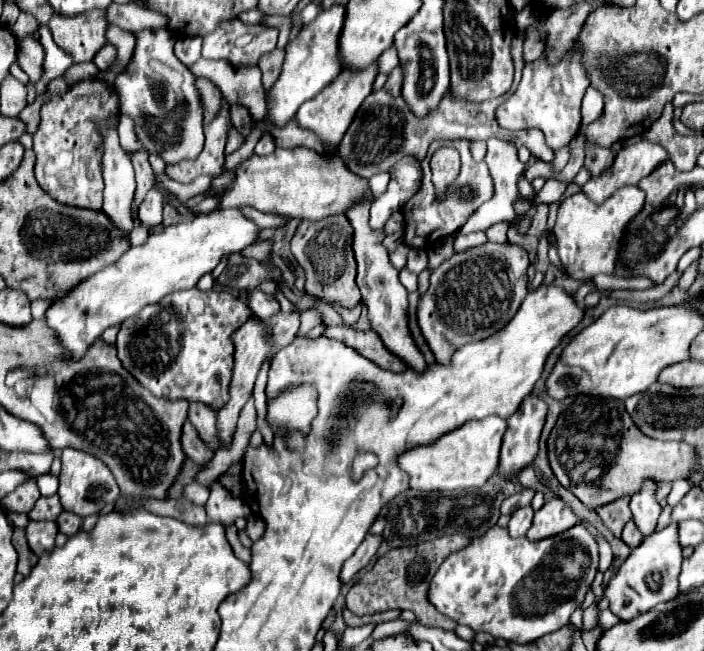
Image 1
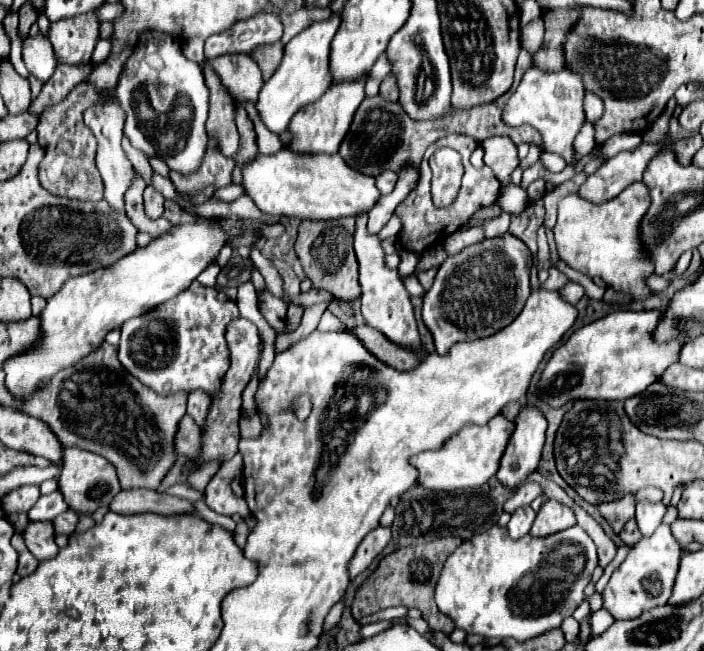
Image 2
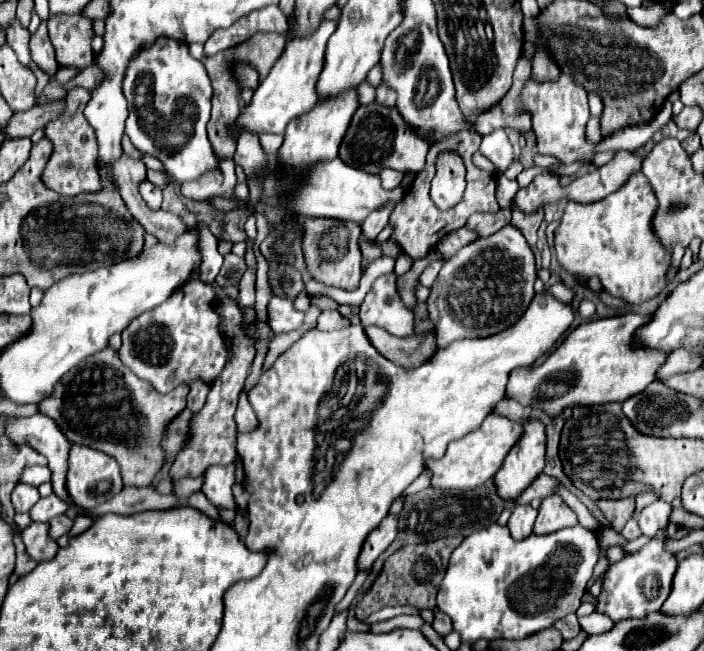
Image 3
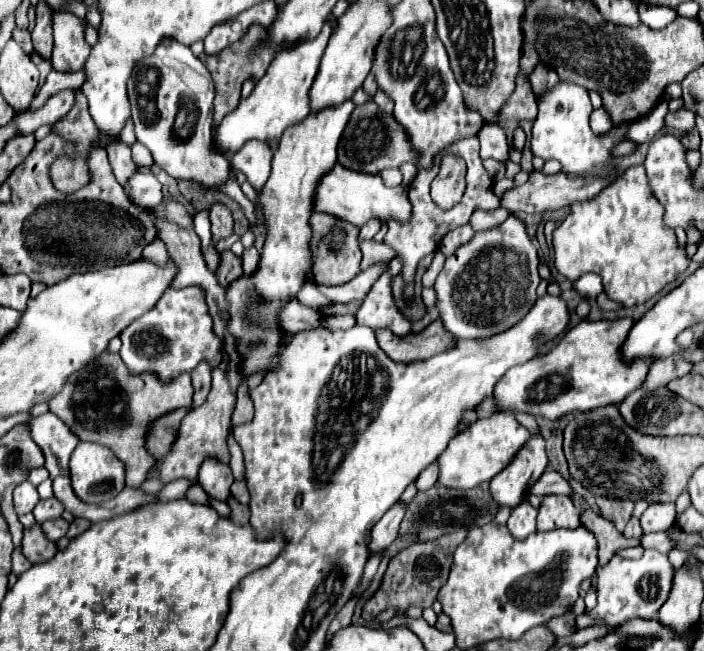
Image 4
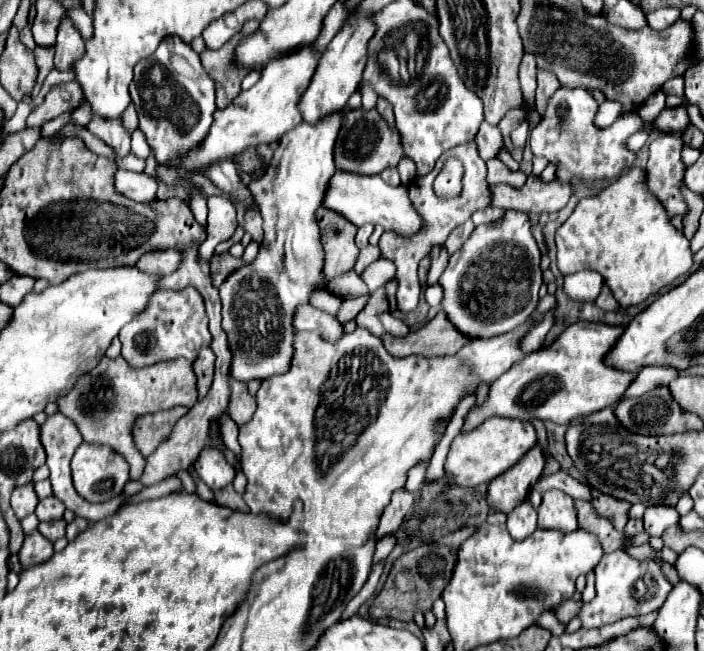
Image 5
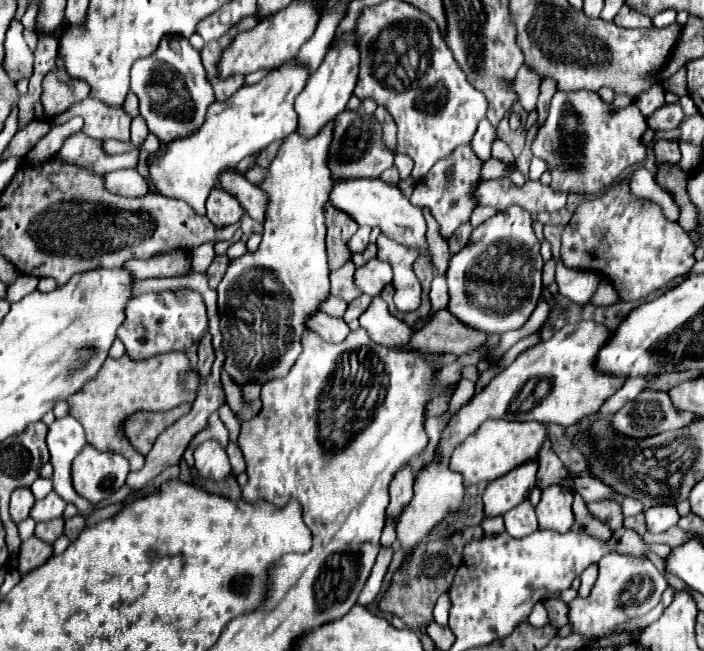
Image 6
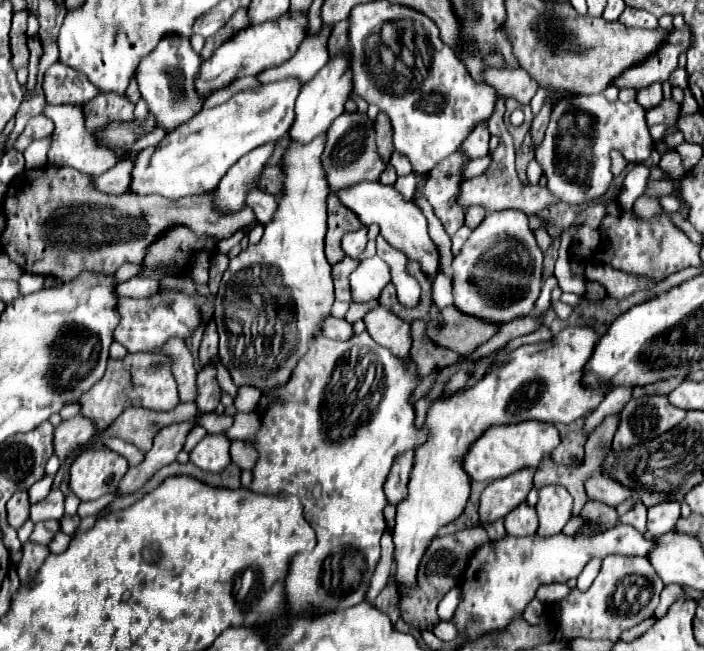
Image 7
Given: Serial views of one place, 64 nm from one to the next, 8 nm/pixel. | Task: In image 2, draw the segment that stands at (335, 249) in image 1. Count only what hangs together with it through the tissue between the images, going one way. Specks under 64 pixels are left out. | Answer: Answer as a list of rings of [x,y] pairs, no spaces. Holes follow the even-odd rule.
[[[354,218],[304,220],[298,228],[296,254],[302,262],[306,276],[312,280],[312,286],[324,288],[342,300],[354,300],[360,296],[358,264],[356,264],[356,252],[352,248],[354,230],[356,230]]]

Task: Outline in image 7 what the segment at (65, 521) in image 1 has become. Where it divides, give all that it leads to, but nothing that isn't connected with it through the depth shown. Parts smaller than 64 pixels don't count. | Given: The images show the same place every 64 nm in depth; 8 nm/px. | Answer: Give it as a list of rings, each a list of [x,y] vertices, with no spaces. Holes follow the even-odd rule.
[[[56,520],[38,522],[38,524],[34,526],[34,532],[32,532],[32,536],[30,536],[30,542],[46,546],[46,544],[48,544],[48,542],[54,538],[54,534],[56,534],[58,530],[60,530],[60,524],[58,524]]]

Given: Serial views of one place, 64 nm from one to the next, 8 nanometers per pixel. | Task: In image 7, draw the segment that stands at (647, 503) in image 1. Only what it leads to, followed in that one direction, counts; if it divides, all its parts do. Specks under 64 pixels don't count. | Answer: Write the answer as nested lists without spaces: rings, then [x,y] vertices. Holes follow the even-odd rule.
[[[660,502],[648,508],[648,534],[660,536],[664,532],[674,530],[674,524],[680,518],[680,504],[678,502]]]

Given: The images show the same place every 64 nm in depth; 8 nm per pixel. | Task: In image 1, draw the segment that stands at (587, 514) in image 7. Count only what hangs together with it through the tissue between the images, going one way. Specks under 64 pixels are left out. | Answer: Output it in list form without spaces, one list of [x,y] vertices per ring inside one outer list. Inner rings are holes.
[[[624,496],[624,498],[620,498],[620,500],[612,502],[612,504],[604,504],[604,506],[596,508],[596,512],[602,518],[602,522],[612,530],[612,534],[616,538],[620,536],[624,524],[632,518],[632,512],[628,508],[628,500],[630,500],[630,496]]]

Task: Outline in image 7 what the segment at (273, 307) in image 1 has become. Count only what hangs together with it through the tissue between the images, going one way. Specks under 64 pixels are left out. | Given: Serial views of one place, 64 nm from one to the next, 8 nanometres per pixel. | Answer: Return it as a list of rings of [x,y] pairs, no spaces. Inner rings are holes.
[[[330,316],[324,320],[324,336],[334,340],[350,340],[354,336],[354,330],[352,324],[348,324],[346,320],[338,320]]]

